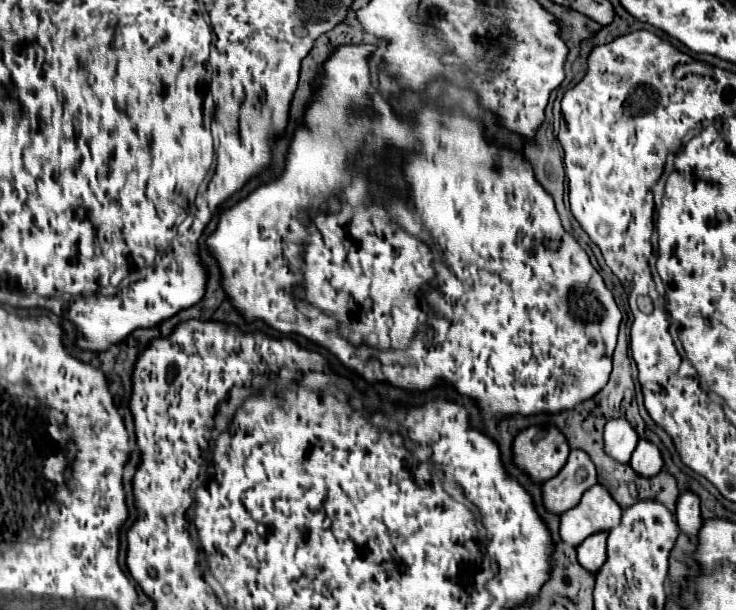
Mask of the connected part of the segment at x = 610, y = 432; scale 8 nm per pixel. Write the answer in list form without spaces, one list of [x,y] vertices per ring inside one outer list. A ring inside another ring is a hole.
[[[609,419],[605,425],[605,453],[611,455],[613,459],[627,463],[631,459],[631,453],[635,451],[639,441],[637,431],[633,425],[625,419]]]

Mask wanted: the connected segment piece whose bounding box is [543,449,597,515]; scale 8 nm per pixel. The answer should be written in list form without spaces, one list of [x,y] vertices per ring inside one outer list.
[[[573,449],[565,467],[543,483],[543,501],[551,513],[563,513],[575,507],[581,495],[597,483],[597,469],[583,451]]]

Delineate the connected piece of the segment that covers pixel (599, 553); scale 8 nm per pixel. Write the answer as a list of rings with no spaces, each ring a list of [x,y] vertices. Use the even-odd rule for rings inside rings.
[[[599,531],[597,535],[591,535],[589,539],[585,539],[577,545],[577,559],[585,569],[597,573],[599,567],[605,563],[605,559],[607,559],[605,541],[607,541],[607,533]]]

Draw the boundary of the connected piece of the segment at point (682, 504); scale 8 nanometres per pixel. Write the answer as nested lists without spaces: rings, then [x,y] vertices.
[[[683,491],[677,499],[677,511],[675,511],[679,529],[687,533],[689,537],[697,535],[697,527],[701,527],[701,513],[699,513],[699,497],[693,491]]]

